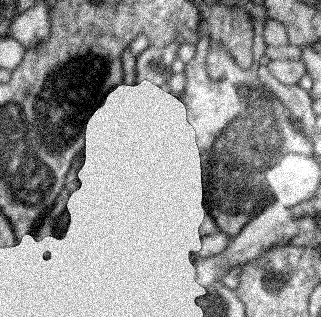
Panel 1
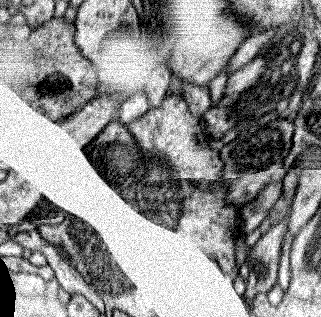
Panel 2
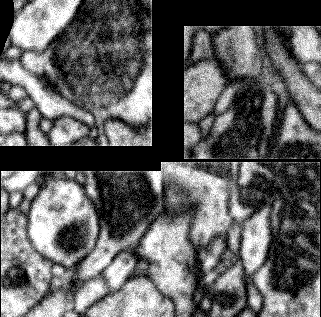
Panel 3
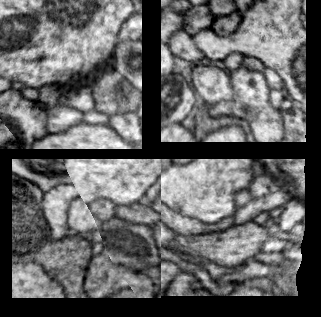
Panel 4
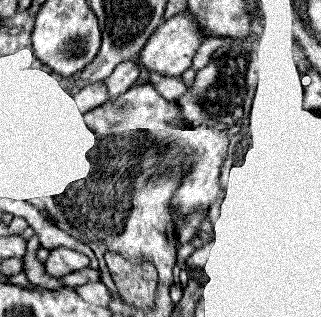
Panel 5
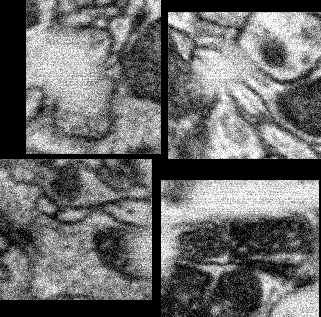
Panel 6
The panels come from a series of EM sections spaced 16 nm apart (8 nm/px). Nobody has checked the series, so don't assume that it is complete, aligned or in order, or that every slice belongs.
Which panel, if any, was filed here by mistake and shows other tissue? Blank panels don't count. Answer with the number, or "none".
4

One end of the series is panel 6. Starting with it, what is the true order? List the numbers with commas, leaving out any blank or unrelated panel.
6, 5, 3, 2, 1

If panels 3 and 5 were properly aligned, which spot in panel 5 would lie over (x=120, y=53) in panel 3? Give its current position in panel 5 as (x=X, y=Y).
(x=110, y=195)

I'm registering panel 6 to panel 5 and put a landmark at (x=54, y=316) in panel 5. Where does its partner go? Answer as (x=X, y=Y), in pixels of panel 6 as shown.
(x=30, y=43)

